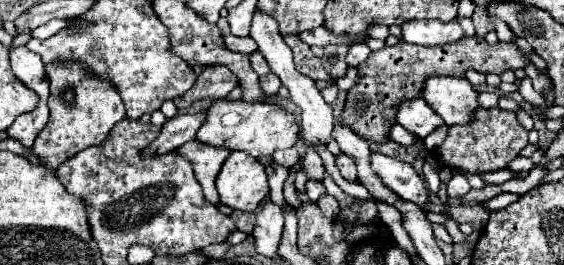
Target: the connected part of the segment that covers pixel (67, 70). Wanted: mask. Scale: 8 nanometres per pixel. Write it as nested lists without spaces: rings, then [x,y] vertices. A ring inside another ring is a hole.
[[[66,60],[66,64],[46,64],[46,76],[50,80],[50,118],[46,128],[34,140],[34,156],[38,156],[46,166],[60,166],[76,152],[100,144],[106,134],[126,116],[122,98],[114,84],[108,80],[98,80],[92,72],[86,72],[82,64]]]

